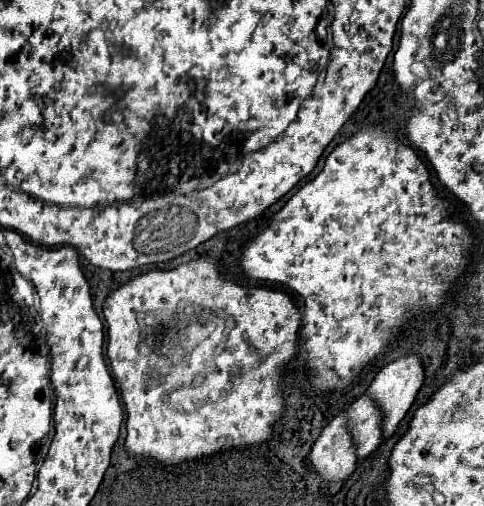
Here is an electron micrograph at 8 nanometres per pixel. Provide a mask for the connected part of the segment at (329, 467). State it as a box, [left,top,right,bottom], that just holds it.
[310,413,356,483]

